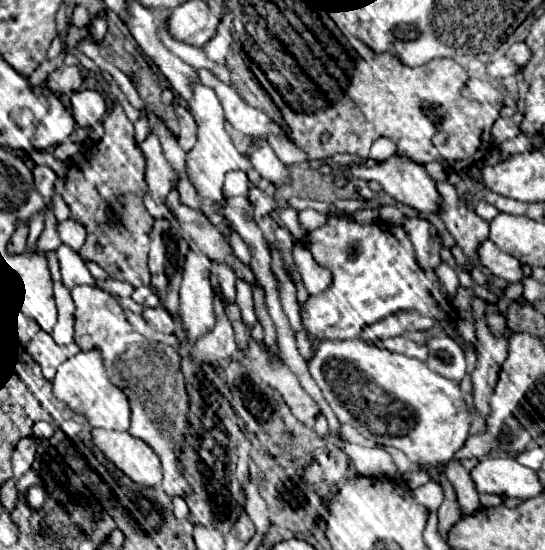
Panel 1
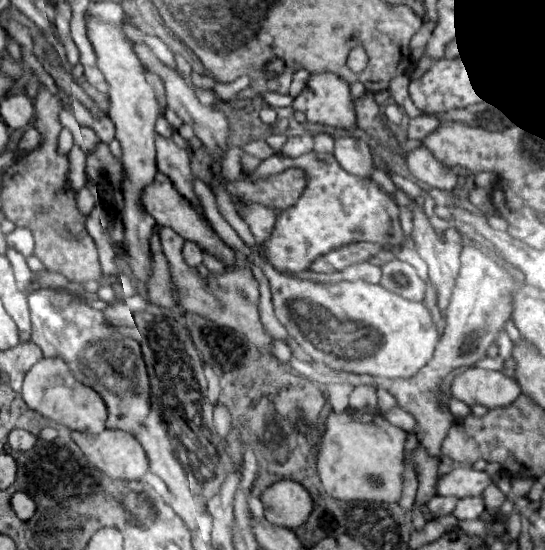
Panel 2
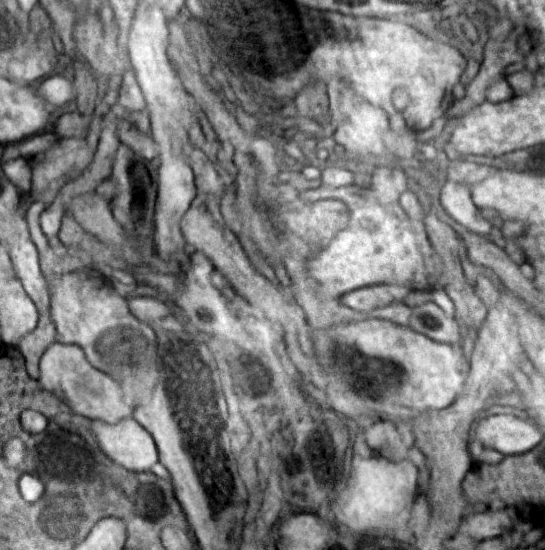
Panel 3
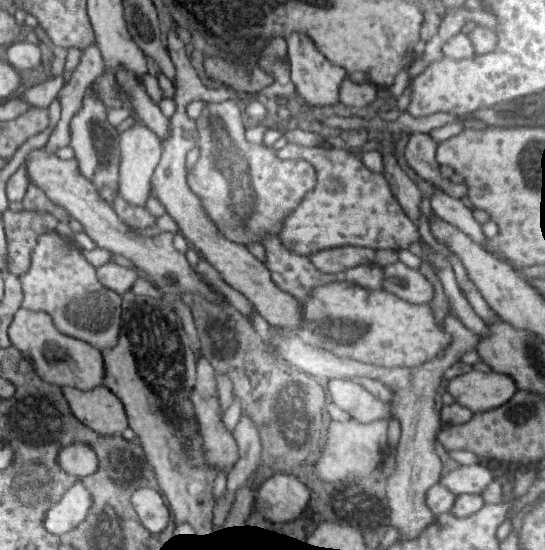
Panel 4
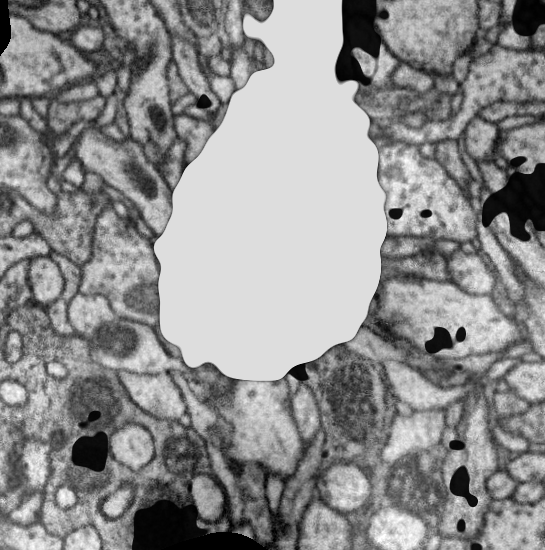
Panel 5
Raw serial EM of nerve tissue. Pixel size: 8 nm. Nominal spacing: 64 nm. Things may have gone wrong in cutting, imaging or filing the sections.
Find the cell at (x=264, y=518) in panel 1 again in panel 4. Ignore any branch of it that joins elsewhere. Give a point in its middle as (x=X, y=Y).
(x=206, y=383)

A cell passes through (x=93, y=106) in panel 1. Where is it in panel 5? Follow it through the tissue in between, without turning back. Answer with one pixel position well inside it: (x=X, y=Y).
(x=90, y=39)

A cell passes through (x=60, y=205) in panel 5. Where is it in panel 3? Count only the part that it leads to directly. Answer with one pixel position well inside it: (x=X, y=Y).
(x=55, y=262)

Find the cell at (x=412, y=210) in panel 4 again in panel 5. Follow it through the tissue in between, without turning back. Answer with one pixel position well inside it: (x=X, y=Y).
(x=447, y=151)

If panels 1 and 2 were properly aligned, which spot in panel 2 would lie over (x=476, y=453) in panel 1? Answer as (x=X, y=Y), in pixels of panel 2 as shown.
(x=443, y=367)

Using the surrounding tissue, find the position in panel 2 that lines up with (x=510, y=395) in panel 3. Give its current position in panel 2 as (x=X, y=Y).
(x=488, y=349)

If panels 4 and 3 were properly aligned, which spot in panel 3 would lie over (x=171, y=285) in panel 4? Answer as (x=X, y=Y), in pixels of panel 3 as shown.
(x=204, y=321)

